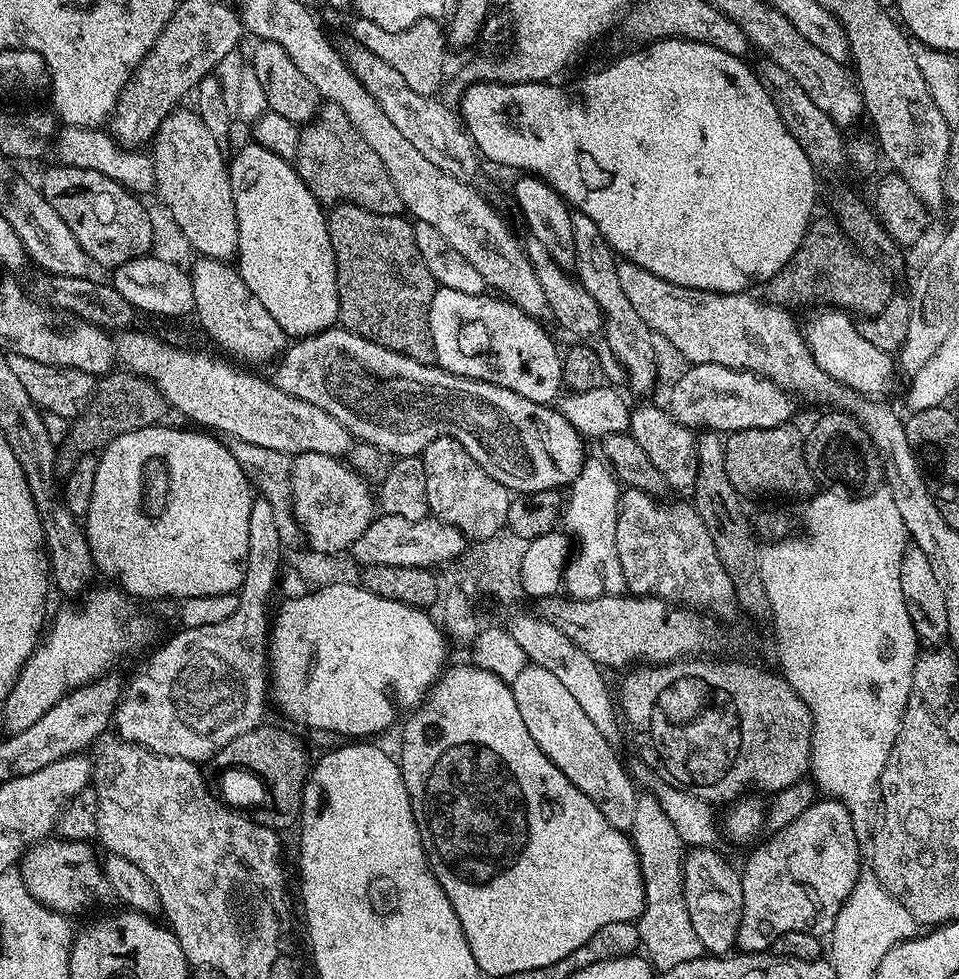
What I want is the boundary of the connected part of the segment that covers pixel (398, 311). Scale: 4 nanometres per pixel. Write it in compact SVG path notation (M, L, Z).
M358 206L337 209L332 241L339 262L345 329L404 360L431 367L436 347L430 330L430 306L438 285L400 214L374 213Z

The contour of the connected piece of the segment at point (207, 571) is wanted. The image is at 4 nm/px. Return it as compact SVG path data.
M139 428L126 434L118 434L114 442L104 447L98 456L98 470L94 474L94 494L90 498L90 510L86 517L88 545L92 551L92 562L108 575L113 576L115 583L133 598L144 600L168 600L173 596L176 602L199 595L239 593L244 585L244 563L250 550L250 510L254 499L254 488L248 475L238 466L234 454L219 442L208 440L205 436L195 436L191 431L179 432L176 428Z

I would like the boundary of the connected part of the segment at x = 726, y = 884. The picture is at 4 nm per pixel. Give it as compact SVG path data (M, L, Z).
M712 846L696 848L687 853L684 858L684 897L690 910L690 922L694 922L694 934L698 934L700 947L705 953L714 956L729 955L736 948L738 926L742 922L742 882L740 872L732 869L732 864L720 852L715 852Z

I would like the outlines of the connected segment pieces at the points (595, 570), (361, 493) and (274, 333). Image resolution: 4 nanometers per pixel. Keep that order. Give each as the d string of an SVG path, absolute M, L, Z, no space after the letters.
M585 459L562 508L563 527L573 537L580 536L580 549L577 552L575 549L562 577L563 591L574 600L618 596L625 591L622 562L618 560L616 549L616 516L620 512L622 485L603 459L595 459Z
M304 452L293 457L291 468L291 490L293 512L296 521L304 532L307 547L316 553L347 553L352 544L371 526L374 519L374 492L367 479L364 479L348 462L330 454Z
M218 256L208 257L201 262L192 280L194 302L198 304L200 318L209 334L207 337L229 356L253 370L263 369L263 365L282 359L288 352L290 341L277 319L246 286L237 267L231 267Z

